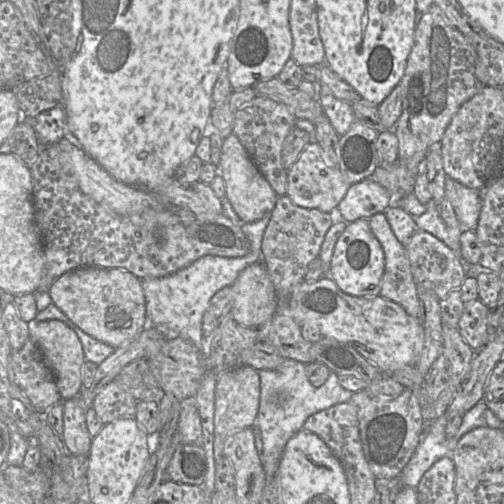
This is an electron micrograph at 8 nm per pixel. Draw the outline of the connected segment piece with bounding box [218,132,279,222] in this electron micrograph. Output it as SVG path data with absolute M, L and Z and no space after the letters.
M233 132L223 141L218 172L225 180L225 197L243 221L255 222L262 219L266 214L272 213L279 196L259 171L245 147Z

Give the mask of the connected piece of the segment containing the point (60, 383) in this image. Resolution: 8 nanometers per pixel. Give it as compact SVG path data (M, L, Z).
M60 320L37 322L31 327L30 333L45 362L54 373L56 385L62 400L78 397L83 389L81 373L86 359L77 334Z

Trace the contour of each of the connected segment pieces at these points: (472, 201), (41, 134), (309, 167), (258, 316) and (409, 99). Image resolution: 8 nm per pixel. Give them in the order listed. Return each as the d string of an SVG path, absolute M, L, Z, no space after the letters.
M446 176L445 196L451 202L456 217L461 224L461 231L475 231L482 207L481 191L468 188L458 181Z
M56 106L33 118L33 126L42 147L57 143L69 136L63 106Z
M310 141L288 170L286 195L297 206L319 209L329 213L339 205L351 185L338 166L329 167L326 165L324 151L316 141Z
M263 262L247 266L231 285L234 292L232 318L248 328L259 328L277 309L277 295Z
M433 4L428 9L428 11L423 13L420 22L416 25L415 34L414 34L414 44L407 60L404 75L400 81L401 89L402 89L402 112L401 112L400 118L398 119L393 129L394 133L396 134L398 138L398 143L399 143L397 164L399 164L400 195L406 196L410 193L413 193L416 177L418 176L420 172L426 173L425 157L429 151L429 148L432 145L439 145L453 116L458 112L462 104L465 103L470 98L472 98L474 95L476 95L484 87L484 85L478 80L478 78L475 75L476 61L477 61L477 53L473 45L458 29L456 29L449 22L445 14L441 11L441 9L437 5Z

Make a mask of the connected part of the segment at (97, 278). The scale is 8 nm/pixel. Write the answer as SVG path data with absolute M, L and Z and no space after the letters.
M75 269L55 280L48 294L76 326L114 348L136 337L148 325L142 280L124 269Z

